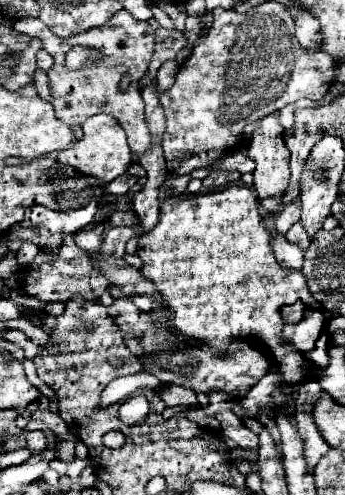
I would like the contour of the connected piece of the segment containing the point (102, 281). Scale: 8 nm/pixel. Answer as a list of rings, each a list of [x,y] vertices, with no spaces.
[[[94,269],[94,271],[92,271],[92,277],[90,277],[90,285],[92,285],[94,297],[98,299],[98,297],[106,291],[106,287],[108,287],[108,279],[106,279],[98,269]]]

